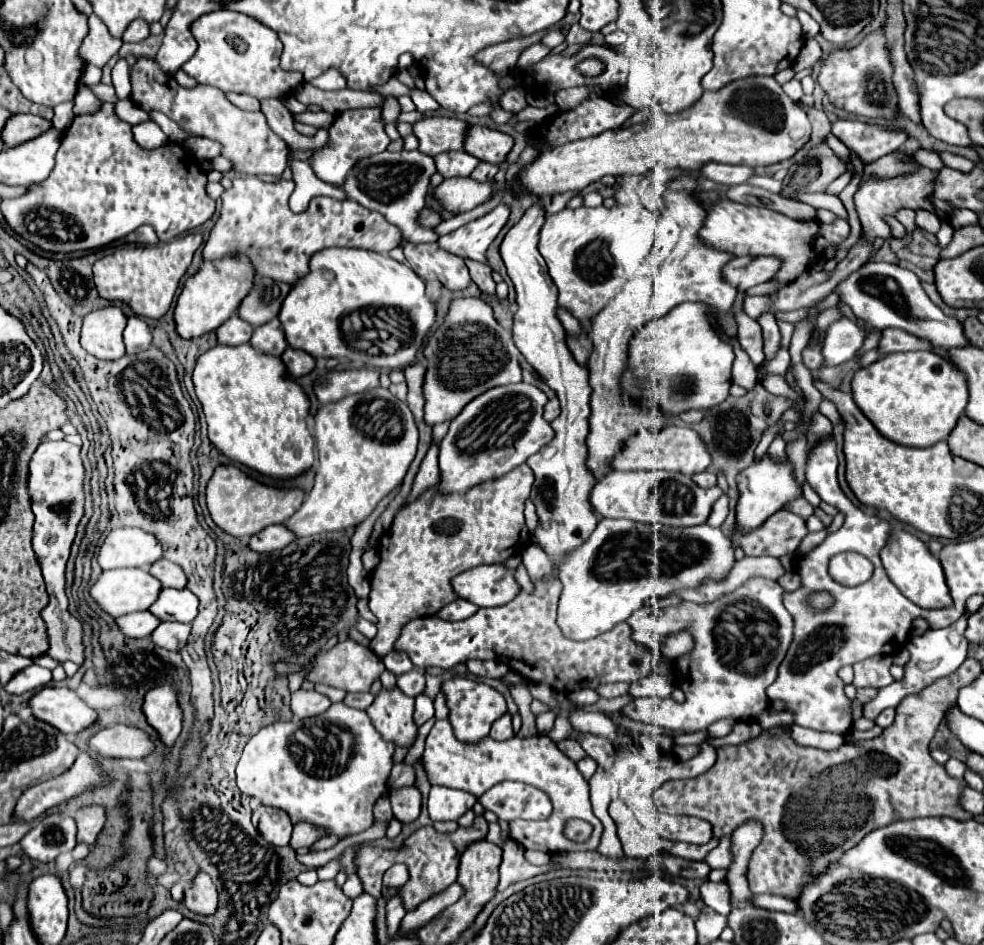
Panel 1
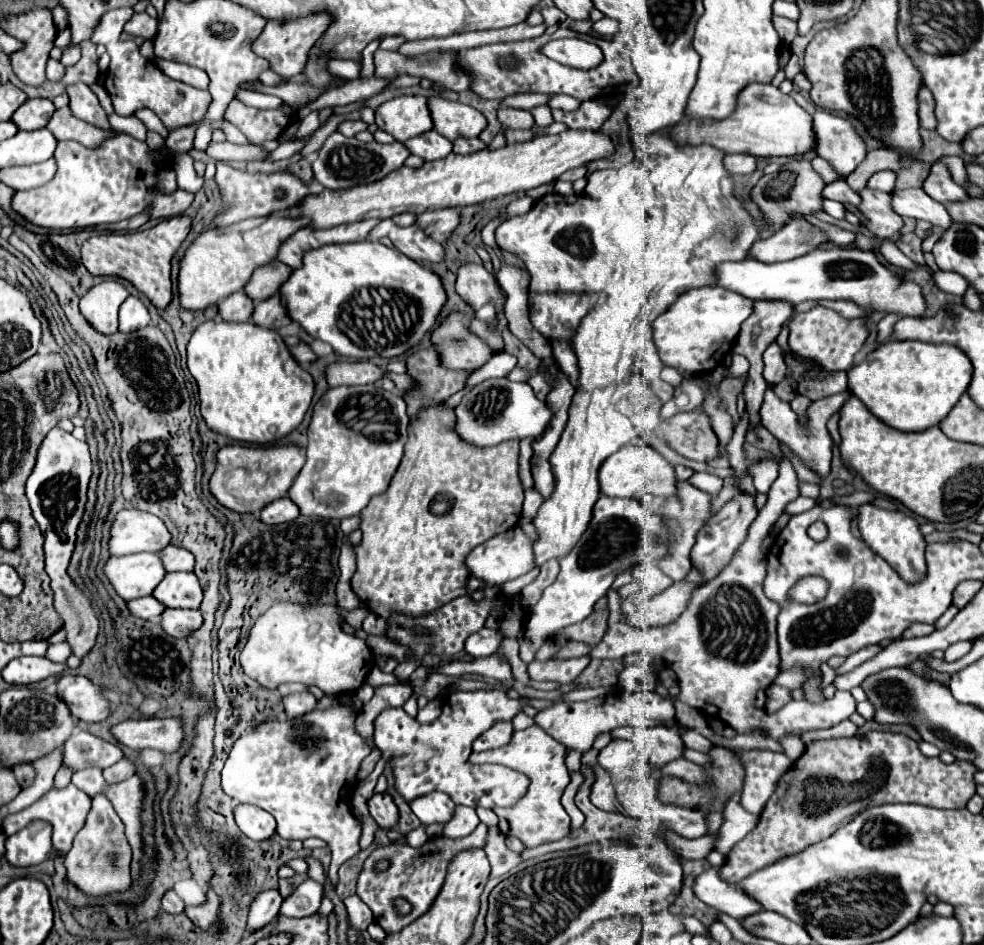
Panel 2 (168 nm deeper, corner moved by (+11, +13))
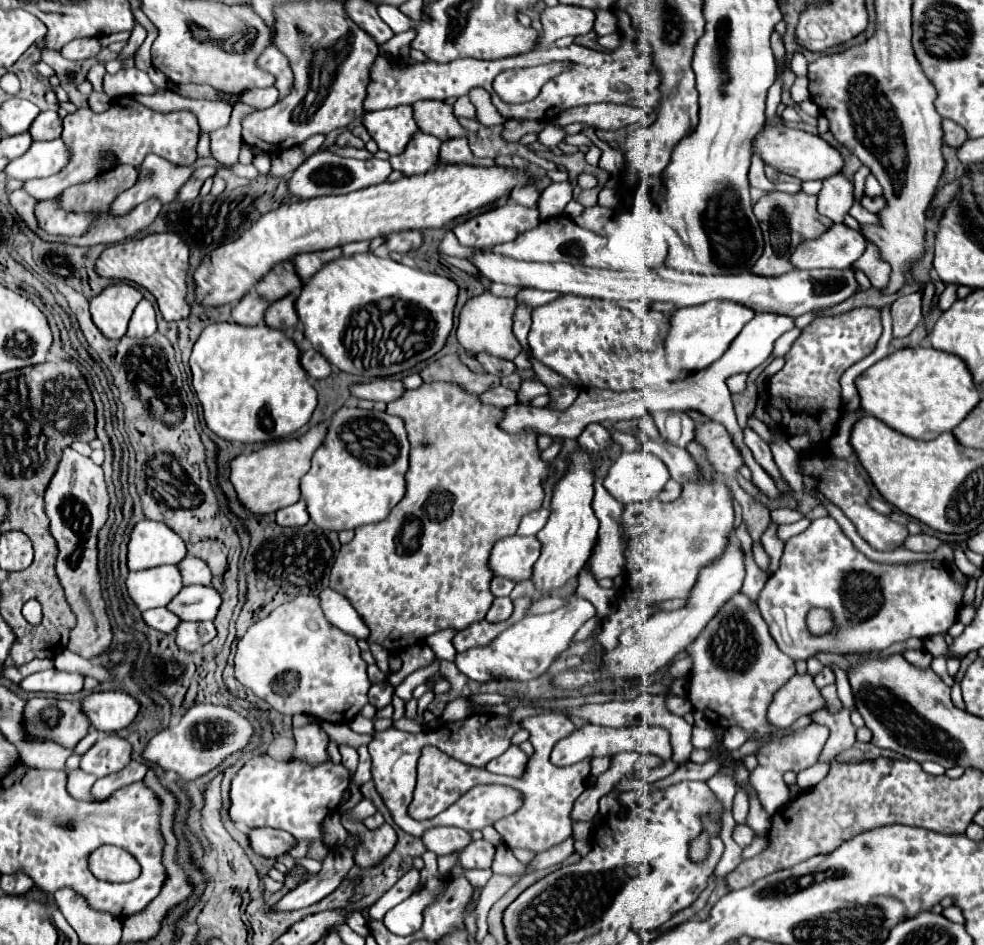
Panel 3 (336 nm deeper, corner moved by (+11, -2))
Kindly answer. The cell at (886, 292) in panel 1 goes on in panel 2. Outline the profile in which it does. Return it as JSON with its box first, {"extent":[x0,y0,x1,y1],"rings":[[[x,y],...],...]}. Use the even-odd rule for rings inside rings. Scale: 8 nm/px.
{"extent":[715,250,925,318],"rings":[[[813,250],[797,260],[771,264],[763,264],[755,258],[723,262],[719,268],[715,268],[715,284],[739,292],[751,300],[781,300],[789,304],[799,304],[805,300],[853,300],[859,306],[865,306],[867,314],[873,310],[883,310],[919,318],[925,312],[925,300],[917,284],[899,280],[883,264],[879,264],[873,252],[861,250]],[[881,304],[887,304],[887,308]]]}

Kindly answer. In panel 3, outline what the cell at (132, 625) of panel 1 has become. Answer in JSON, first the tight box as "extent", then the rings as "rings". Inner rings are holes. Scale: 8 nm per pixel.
{"extent":[143,607,179,633],"rings":[[[165,607],[145,611],[145,613],[143,613],[143,621],[145,621],[149,627],[153,627],[153,629],[157,629],[157,631],[161,631],[161,633],[171,633],[171,631],[175,631],[175,627],[179,625],[179,619],[175,619],[175,615],[173,615],[171,611],[167,611]]]}

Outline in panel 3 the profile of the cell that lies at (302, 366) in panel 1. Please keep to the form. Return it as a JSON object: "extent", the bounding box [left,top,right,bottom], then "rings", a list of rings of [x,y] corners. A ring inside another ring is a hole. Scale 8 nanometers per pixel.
{"extent":[299,349,331,379],"rings":[[[315,349],[303,351],[299,357],[301,367],[307,371],[307,375],[311,379],[325,379],[331,373],[331,365],[327,359],[323,359],[323,355],[319,355]]]}

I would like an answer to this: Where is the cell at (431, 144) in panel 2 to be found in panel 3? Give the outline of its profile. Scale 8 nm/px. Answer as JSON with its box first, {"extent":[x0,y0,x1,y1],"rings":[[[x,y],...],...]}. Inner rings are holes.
{"extent":[389,131,441,175],"rings":[[[419,131],[415,139],[411,139],[411,143],[407,145],[407,151],[403,151],[397,157],[391,157],[389,163],[393,165],[393,169],[403,171],[405,175],[421,175],[441,165],[439,149],[441,149],[439,139]]]}

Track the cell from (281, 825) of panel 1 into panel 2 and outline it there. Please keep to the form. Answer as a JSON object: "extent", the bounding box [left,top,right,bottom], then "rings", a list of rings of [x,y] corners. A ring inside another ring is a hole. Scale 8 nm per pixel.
{"extent":[235,804,275,840],"rings":[[[239,804],[235,808],[235,822],[251,840],[267,840],[275,834],[275,818],[251,804]]]}

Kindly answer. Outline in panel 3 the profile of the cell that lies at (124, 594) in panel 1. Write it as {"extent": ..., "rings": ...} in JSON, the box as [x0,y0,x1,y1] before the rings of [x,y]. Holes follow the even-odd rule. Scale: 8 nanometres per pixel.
{"extent":[125,565,183,611],"rings":[[[175,565],[129,571],[125,585],[131,601],[139,611],[165,607],[183,587],[179,569]]]}

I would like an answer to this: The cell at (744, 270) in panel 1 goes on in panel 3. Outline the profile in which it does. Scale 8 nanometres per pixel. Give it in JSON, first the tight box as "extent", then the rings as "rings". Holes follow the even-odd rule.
{"extent":[789,223,865,269],"rings":[[[835,223],[819,239],[805,239],[803,243],[799,243],[797,249],[789,257],[789,263],[795,269],[823,269],[823,267],[847,269],[851,267],[855,259],[863,255],[863,251],[865,251],[865,237],[859,231],[853,231],[843,223]]]}

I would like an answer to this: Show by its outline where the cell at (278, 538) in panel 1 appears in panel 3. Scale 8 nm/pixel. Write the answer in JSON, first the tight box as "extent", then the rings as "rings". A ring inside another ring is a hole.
{"extent":[275,501,309,527],"rings":[[[297,501],[295,505],[281,509],[275,521],[279,527],[303,527],[309,521],[309,515],[303,507],[303,501]]]}

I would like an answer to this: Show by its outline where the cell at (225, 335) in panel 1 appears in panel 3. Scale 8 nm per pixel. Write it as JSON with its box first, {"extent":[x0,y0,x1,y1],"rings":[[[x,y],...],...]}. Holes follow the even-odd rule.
{"extent":[231,295,267,327],"rings":[[[247,295],[243,297],[235,307],[233,307],[233,313],[231,313],[231,321],[237,323],[237,325],[243,325],[243,327],[255,327],[259,323],[263,323],[263,313],[267,309],[267,301],[261,299],[259,295]]]}

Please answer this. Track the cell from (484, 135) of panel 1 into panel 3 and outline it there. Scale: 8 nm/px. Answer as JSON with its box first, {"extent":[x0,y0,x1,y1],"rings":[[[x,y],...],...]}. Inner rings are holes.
{"extent":[413,101,467,141],"rings":[[[419,101],[413,105],[413,115],[423,133],[435,135],[441,141],[467,137],[467,129],[453,115],[453,107],[443,101]]]}

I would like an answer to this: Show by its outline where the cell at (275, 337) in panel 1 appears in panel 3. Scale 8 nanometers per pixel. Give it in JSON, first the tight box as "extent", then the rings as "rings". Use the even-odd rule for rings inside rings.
{"extent":[265,295,299,331],"rings":[[[287,295],[275,303],[271,303],[265,311],[265,325],[269,329],[279,329],[279,331],[287,331],[287,329],[295,329],[299,323],[297,315],[295,315],[295,297]]]}

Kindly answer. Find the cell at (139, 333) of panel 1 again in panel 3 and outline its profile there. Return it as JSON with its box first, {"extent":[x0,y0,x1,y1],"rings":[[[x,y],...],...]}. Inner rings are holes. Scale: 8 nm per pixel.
{"extent":[127,299,157,337],"rings":[[[143,299],[143,301],[139,301],[139,305],[133,311],[127,335],[129,337],[149,337],[155,331],[157,331],[155,309],[153,309],[153,305],[147,299]]]}

